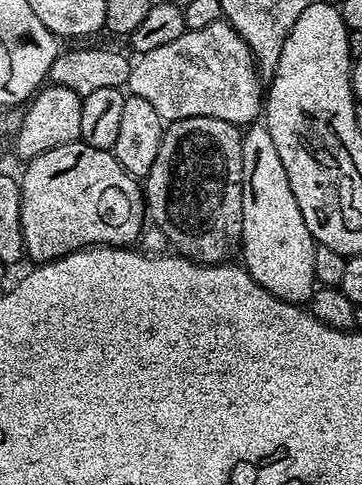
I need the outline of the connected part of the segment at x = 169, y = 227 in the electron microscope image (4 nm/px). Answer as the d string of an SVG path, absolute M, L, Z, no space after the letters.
M206 116L171 122L163 130L160 153L144 177L144 198L152 223L154 219L181 258L203 265L231 262L242 249L242 131L228 121Z

